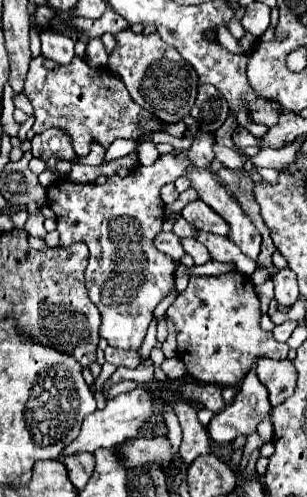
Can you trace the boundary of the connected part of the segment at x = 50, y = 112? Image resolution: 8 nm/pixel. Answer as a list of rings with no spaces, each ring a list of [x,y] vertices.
[[[43,55],[31,59],[23,93],[33,105],[33,131],[43,133],[51,127],[63,129],[73,137],[77,157],[85,157],[89,153],[91,141],[99,141],[103,147],[109,147],[109,143],[117,137],[141,139],[143,133],[159,131],[159,119],[131,99],[117,75],[107,69],[93,69],[81,59],[73,59],[69,65],[57,65],[43,59]]]

